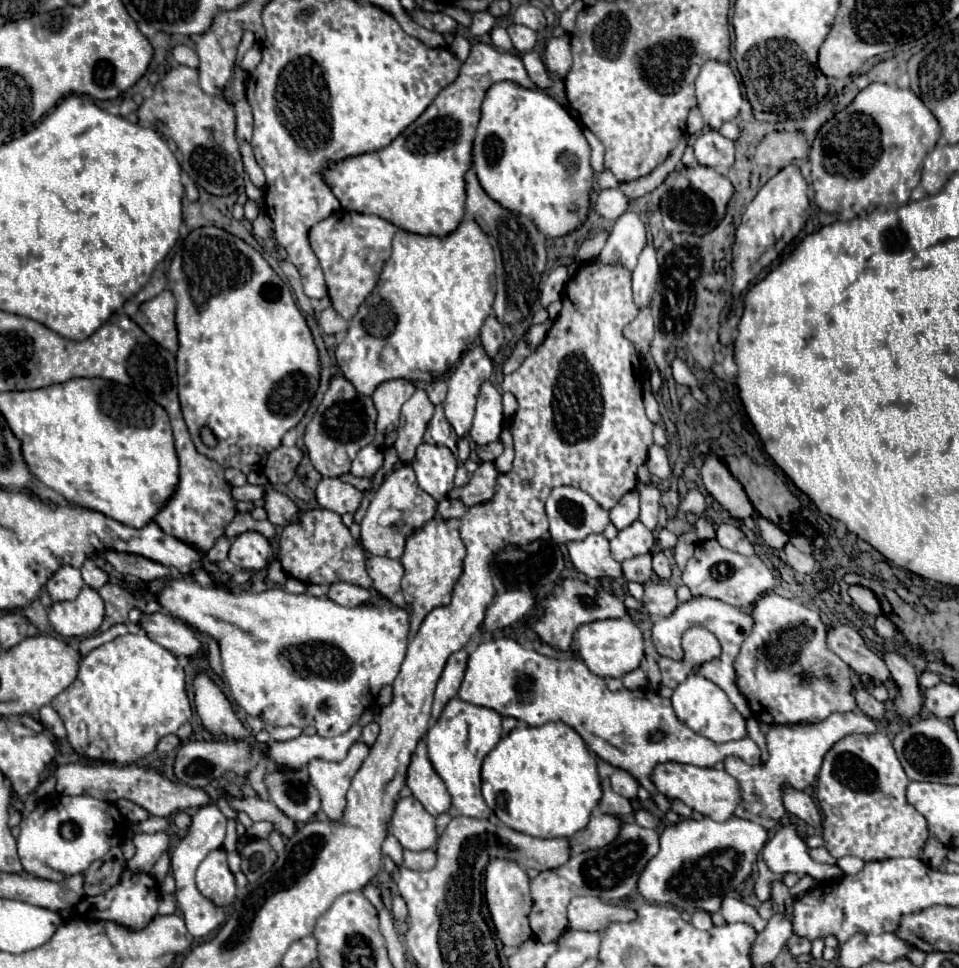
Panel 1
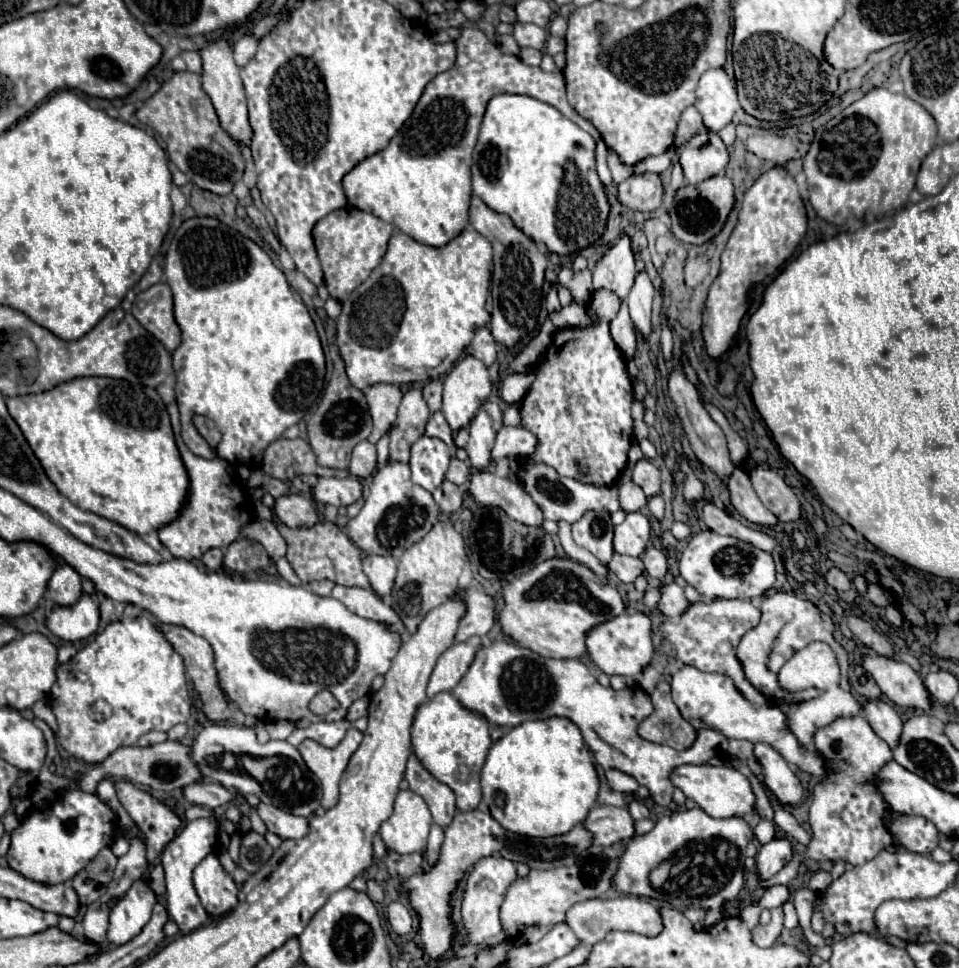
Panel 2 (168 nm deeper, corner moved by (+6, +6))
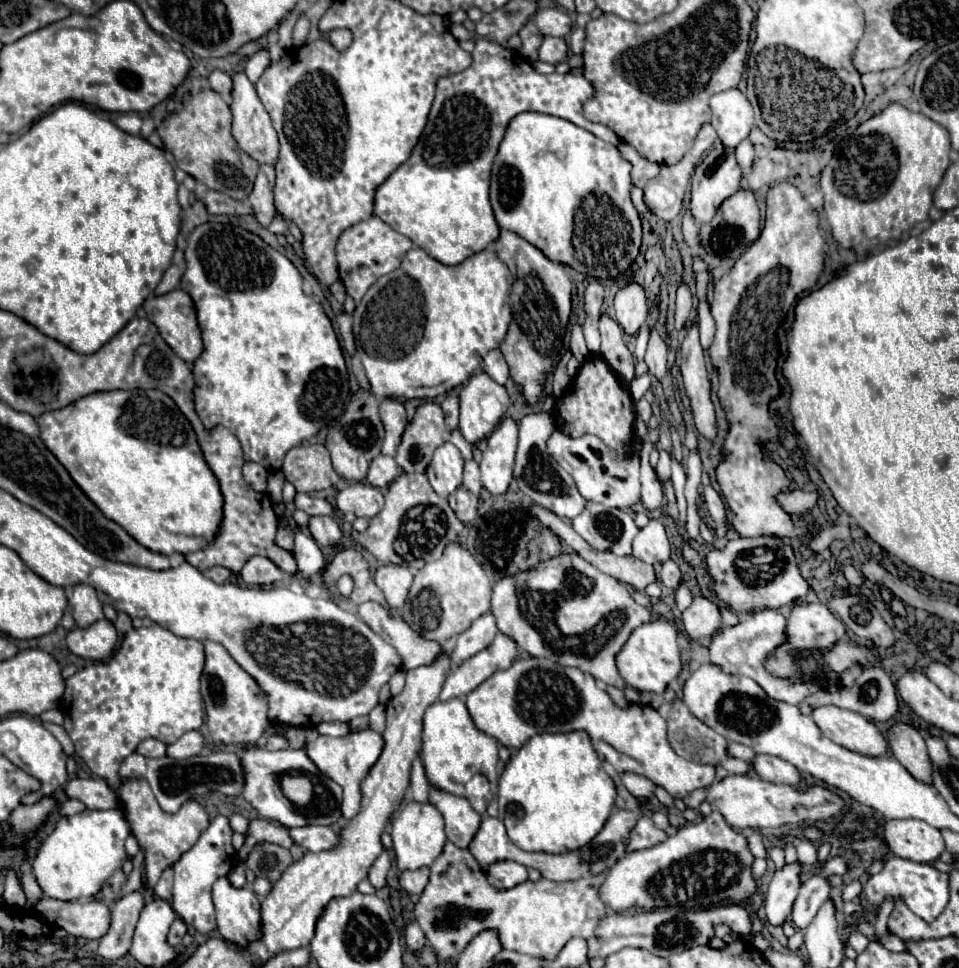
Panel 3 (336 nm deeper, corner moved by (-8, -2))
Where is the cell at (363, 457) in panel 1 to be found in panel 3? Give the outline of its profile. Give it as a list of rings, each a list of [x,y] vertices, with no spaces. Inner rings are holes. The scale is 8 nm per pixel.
[[[380,454],[370,462],[370,470],[368,470],[366,482],[370,482],[376,488],[386,488],[398,474],[400,474],[400,470],[398,470],[394,458]]]

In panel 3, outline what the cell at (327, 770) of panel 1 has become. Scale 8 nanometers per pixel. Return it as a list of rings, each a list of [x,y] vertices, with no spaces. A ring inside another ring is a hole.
[[[370,728],[360,732],[350,732],[344,738],[330,738],[330,736],[318,736],[312,744],[306,744],[306,754],[310,760],[318,766],[320,772],[324,772],[328,778],[332,778],[336,784],[344,790],[344,802],[342,802],[342,816],[346,820],[354,818],[360,812],[360,782],[368,774],[368,770],[374,766],[382,752],[382,736]]]

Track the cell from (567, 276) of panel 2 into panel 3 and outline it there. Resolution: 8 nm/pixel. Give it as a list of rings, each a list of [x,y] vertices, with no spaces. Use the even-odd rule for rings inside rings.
[[[600,316],[600,334],[602,334],[602,356],[608,360],[608,366],[618,377],[630,383],[634,374],[634,356],[624,344],[622,328],[610,316]]]

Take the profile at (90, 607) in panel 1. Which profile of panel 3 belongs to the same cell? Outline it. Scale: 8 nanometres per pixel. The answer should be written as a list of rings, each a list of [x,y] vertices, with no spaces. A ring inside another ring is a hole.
[[[106,618],[96,620],[86,628],[74,628],[66,636],[68,648],[76,656],[88,660],[106,660],[112,654],[116,640],[118,640],[116,628]]]

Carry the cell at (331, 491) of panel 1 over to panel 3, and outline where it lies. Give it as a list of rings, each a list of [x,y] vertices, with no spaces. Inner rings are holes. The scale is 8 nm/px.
[[[354,482],[354,484],[350,484],[338,492],[336,506],[344,514],[354,512],[356,516],[372,518],[384,506],[384,496],[378,488],[374,488],[366,482]]]

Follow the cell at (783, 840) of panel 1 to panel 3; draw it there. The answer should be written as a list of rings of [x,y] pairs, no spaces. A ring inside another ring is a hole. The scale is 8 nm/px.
[[[800,862],[784,864],[774,872],[774,878],[766,892],[766,916],[770,924],[782,926],[784,920],[788,918],[800,888],[800,872],[802,872]]]

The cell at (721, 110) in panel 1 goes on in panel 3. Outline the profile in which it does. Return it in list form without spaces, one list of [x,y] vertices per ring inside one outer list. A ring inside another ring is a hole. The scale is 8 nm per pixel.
[[[738,88],[718,92],[710,98],[712,126],[726,148],[736,148],[748,138],[754,126],[754,112],[746,96]]]

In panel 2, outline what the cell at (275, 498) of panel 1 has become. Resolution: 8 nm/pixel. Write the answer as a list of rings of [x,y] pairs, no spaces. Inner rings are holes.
[[[288,494],[288,496],[278,498],[274,506],[274,514],[288,528],[310,528],[318,522],[314,504],[300,494]]]

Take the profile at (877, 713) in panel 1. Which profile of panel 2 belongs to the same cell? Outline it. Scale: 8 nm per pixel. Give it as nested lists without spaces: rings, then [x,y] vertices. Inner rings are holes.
[[[870,700],[862,714],[870,722],[872,730],[894,750],[898,746],[898,736],[902,734],[902,720],[898,712],[882,700]]]

